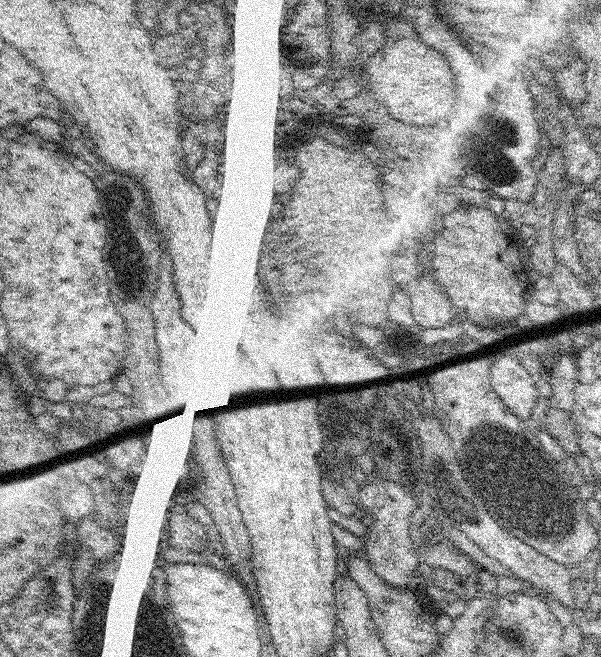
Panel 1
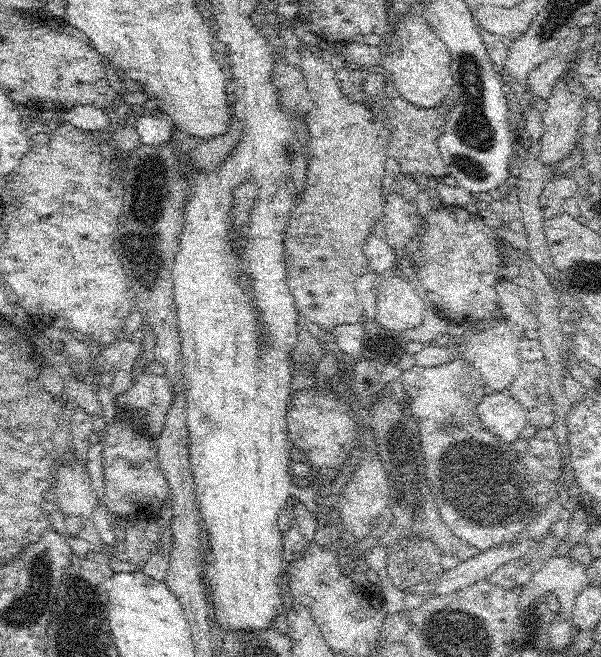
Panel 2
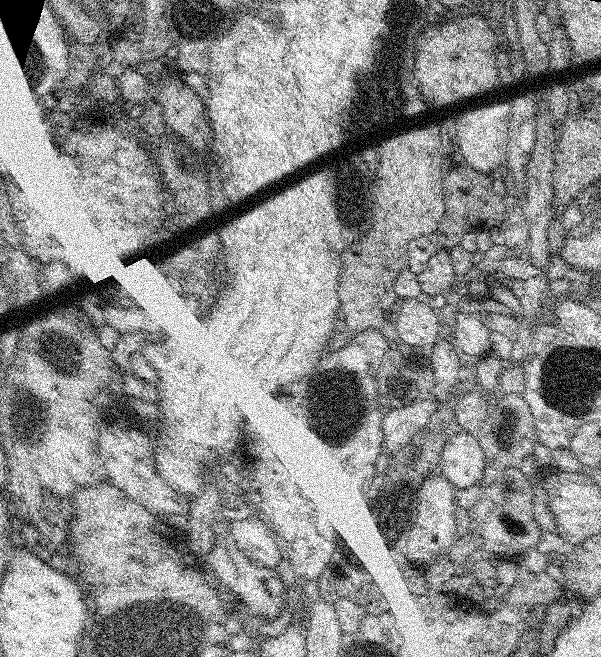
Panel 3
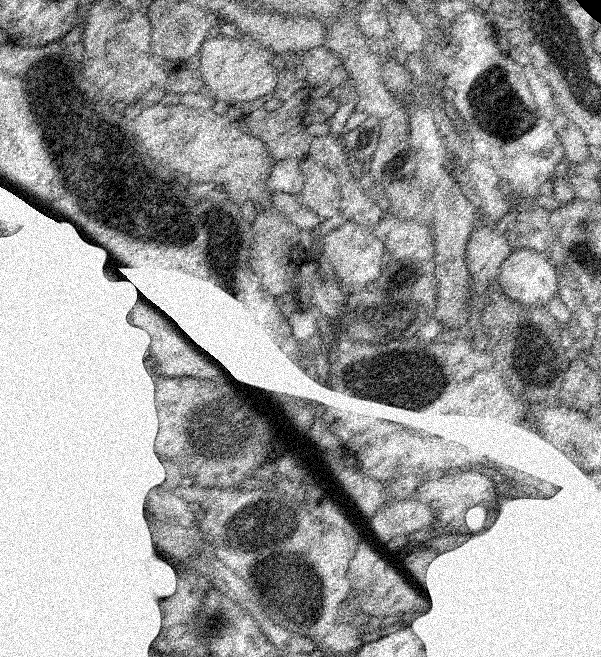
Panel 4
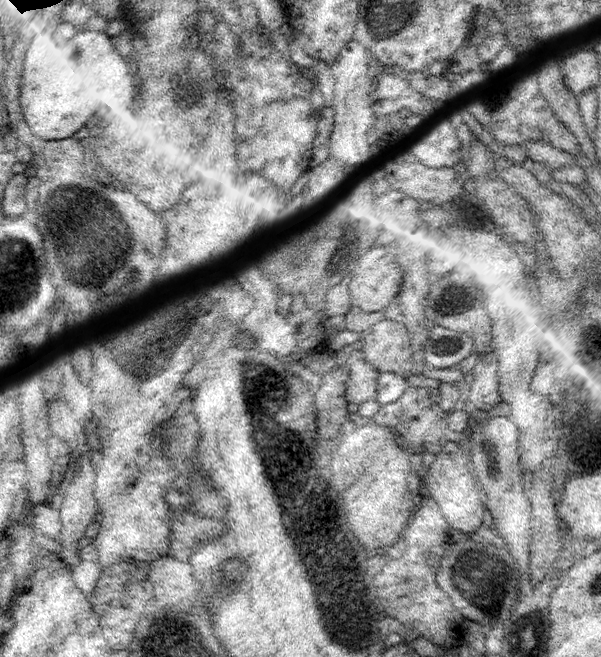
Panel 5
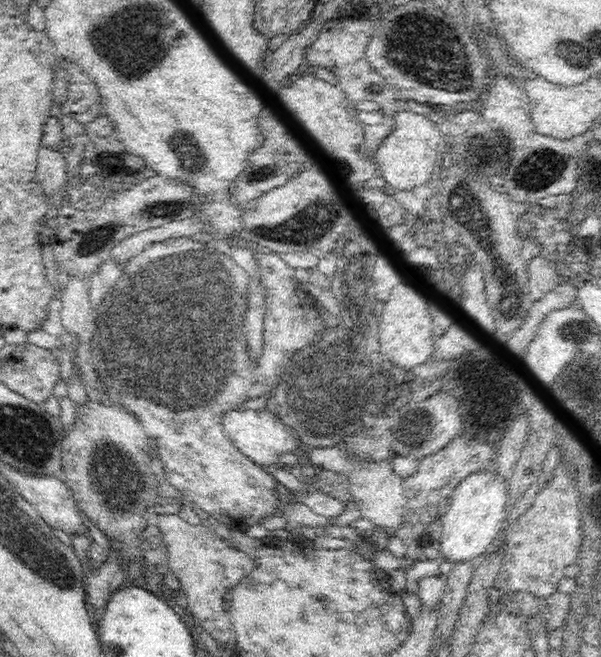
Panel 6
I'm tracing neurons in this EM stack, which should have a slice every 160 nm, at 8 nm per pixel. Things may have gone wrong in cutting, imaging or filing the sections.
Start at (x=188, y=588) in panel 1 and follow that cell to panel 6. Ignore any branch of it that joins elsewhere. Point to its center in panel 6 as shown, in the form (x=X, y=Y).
(x=147, y=642)

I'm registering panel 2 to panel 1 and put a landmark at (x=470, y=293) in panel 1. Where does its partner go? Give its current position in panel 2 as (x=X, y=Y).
(x=448, y=288)

